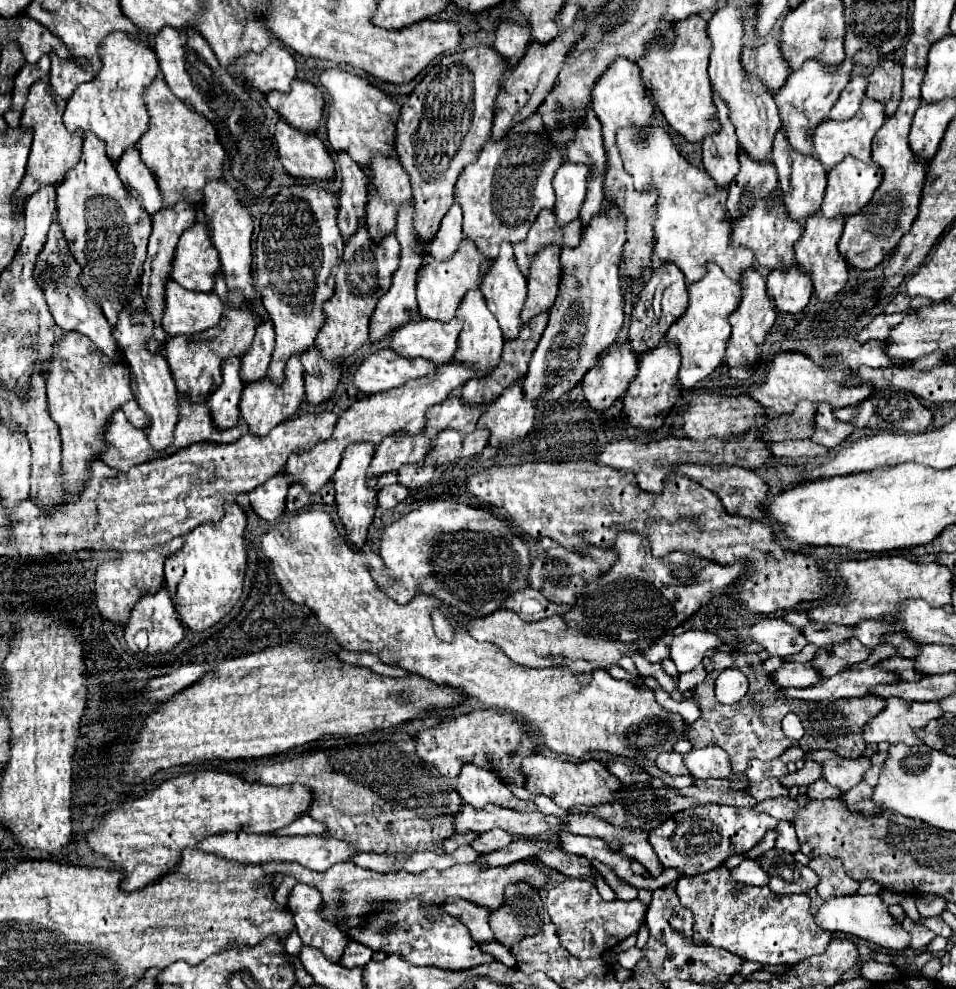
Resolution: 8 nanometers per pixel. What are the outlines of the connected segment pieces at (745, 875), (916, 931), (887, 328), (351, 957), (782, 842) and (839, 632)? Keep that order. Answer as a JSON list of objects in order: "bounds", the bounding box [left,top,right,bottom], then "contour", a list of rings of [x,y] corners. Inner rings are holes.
[{"bounds":[731,860,769,886],"contour":[[[755,860],[741,862],[741,866],[733,868],[731,874],[733,878],[737,878],[737,882],[745,882],[751,886],[767,886],[769,882],[769,874]]]},{"bounds":[901,918,935,950],"contour":[[[905,918],[905,920],[901,922],[901,926],[907,928],[907,932],[911,934],[911,948],[915,948],[915,950],[925,948],[925,946],[935,938],[935,932],[931,932],[931,930],[925,928],[925,926],[915,924],[915,922],[909,920],[909,918]]]},{"bounds":[855,308,915,342],"contour":[[[911,308],[911,310],[905,310],[905,312],[899,312],[899,314],[879,314],[879,316],[875,316],[873,320],[871,320],[871,326],[869,328],[865,328],[863,332],[859,332],[855,338],[859,340],[859,342],[869,342],[869,340],[885,340],[885,338],[889,338],[889,334],[891,334],[891,330],[897,326],[897,324],[901,324],[901,320],[905,318],[905,314],[913,314],[915,310]]]},{"bounds":[339,940,387,968],"contour":[[[351,940],[347,944],[347,948],[345,948],[345,954],[343,954],[343,958],[341,958],[339,964],[345,966],[345,968],[355,968],[355,966],[369,964],[371,960],[385,960],[385,958],[387,958],[385,952],[373,952],[371,948],[363,946],[363,944],[355,942],[355,940]]]},{"bounds":[777,822,799,852],"contour":[[[779,822],[777,828],[777,848],[785,850],[785,852],[799,852],[799,840],[797,840],[797,834],[795,834],[795,826],[791,822]]]},{"bounds":[803,624,853,646],"contour":[[[809,624],[803,630],[805,638],[811,644],[817,646],[829,646],[829,644],[837,644],[837,642],[849,642],[853,638],[853,630],[845,628],[845,626],[837,626],[837,624]]]}]

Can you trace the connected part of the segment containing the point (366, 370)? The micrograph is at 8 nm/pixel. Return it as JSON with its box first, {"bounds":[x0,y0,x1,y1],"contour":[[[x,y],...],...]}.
{"bounds":[353,348,435,394],"contour":[[[385,348],[371,354],[355,372],[353,384],[365,394],[377,394],[397,388],[413,378],[433,378],[435,364],[423,358],[403,358]]]}

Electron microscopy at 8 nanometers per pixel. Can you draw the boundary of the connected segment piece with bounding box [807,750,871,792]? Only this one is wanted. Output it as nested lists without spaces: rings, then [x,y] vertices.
[[[821,750],[807,752],[807,756],[821,762],[825,766],[825,770],[823,770],[825,780],[829,784],[841,788],[843,792],[849,792],[853,786],[857,786],[863,780],[865,772],[871,768],[871,760],[865,756],[861,756],[857,760],[845,760],[839,754],[821,752]]]

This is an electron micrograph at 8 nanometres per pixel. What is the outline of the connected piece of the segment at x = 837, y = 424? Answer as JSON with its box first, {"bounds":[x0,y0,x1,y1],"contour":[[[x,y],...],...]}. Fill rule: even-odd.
{"bounds":[813,404,853,448],"contour":[[[819,404],[819,410],[815,414],[815,434],[813,434],[813,442],[827,446],[827,448],[835,448],[841,442],[845,442],[851,434],[853,434],[853,426],[849,422],[841,422],[833,416],[833,408],[829,404]]]}

